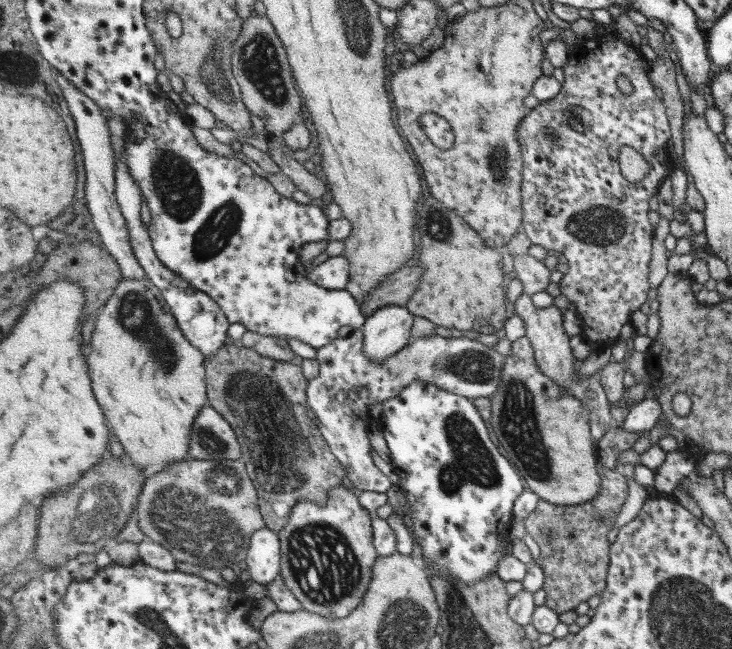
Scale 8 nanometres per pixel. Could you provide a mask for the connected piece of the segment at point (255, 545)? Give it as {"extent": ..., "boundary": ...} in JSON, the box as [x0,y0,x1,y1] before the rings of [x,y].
{"extent":[247,527,282,586],"boundary":[[[269,527],[253,533],[247,558],[252,580],[269,586],[282,574],[282,546],[280,533]]]}

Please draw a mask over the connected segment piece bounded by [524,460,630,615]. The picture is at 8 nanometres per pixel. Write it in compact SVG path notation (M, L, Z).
M599 460L602 487L595 499L585 504L556 505L541 499L533 514L525 520L525 530L540 547L547 592L546 606L559 615L588 603L593 596L602 596L608 588L611 560L609 532L628 502L630 486L619 468L610 469Z

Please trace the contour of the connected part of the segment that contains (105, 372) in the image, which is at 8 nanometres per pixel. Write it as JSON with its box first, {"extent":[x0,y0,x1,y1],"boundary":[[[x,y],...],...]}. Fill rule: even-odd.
{"extent":[89,278,210,471],"boundary":[[[124,278],[119,283],[112,298],[113,300],[109,300],[109,304],[103,306],[103,312],[99,314],[99,318],[95,322],[97,328],[93,332],[95,334],[95,338],[93,338],[93,352],[89,354],[89,366],[91,366],[91,372],[93,372],[93,390],[97,392],[97,401],[101,400],[100,404],[106,414],[106,420],[109,422],[113,434],[121,442],[125,454],[134,460],[137,467],[144,469],[161,464],[163,465],[162,471],[167,471],[169,467],[172,467],[173,463],[183,463],[189,460],[188,450],[192,442],[192,428],[196,424],[196,418],[200,414],[200,410],[210,403],[208,400],[206,358],[204,353],[184,335],[176,316],[172,313],[172,308],[164,299],[161,289],[155,286],[151,279],[129,280]]]}

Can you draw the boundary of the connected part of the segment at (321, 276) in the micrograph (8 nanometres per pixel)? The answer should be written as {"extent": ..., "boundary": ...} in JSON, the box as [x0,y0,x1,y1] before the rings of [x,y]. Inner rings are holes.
{"extent":[309,254,350,291],"boundary":[[[342,254],[328,258],[309,273],[309,280],[330,291],[344,289],[350,281],[350,260]]]}

